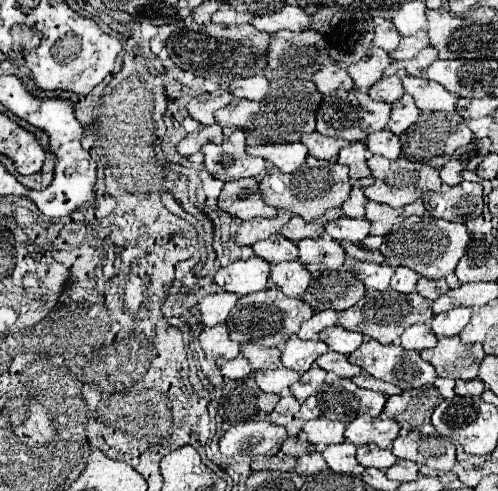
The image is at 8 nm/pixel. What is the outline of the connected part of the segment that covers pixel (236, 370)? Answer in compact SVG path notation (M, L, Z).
M237 356L229 362L225 362L221 366L221 374L223 378L231 378L231 380L241 380L241 378L247 378L251 374L251 366L249 366L249 360L245 360L243 356Z

